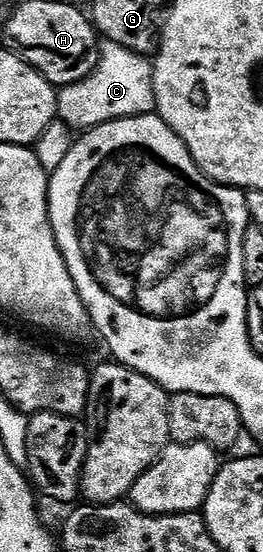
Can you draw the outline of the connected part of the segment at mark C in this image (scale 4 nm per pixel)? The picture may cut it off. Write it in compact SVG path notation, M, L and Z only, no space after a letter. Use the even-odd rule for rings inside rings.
M119 44L101 45L98 64L80 82L57 89L57 119L73 130L89 130L120 118L148 116L155 111L154 66L147 57Z

